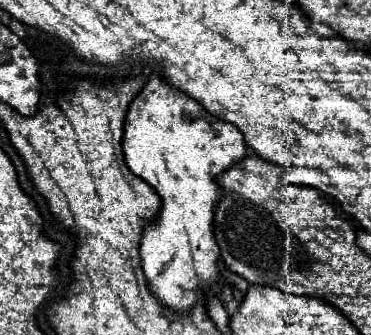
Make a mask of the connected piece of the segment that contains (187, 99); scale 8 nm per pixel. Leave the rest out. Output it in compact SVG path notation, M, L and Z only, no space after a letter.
M158 73L150 75L148 83L136 95L136 99L132 99L128 109L130 111L124 121L124 137L122 137L126 165L136 177L152 185L152 189L162 199L162 207L156 221L144 229L144 237L140 245L142 269L148 279L152 295L156 295L156 299L162 305L174 311L188 311L198 299L206 299L206 293L218 285L216 263L220 251L212 233L212 219L214 219L212 213L216 209L220 189L214 179L216 175L220 175L224 169L232 167L232 163L240 161L246 155L246 143L238 127L210 115L196 99L172 87Z

